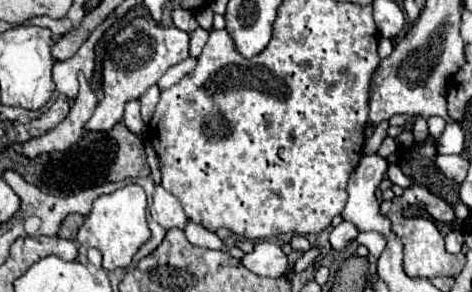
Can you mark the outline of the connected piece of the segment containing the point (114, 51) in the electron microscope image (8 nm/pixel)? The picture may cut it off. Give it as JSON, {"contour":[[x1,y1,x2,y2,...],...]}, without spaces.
{"contour":[[135,18,125,26,107,48,103,62,103,92,105,98,95,108,91,120,85,124,87,132,109,132,117,122,123,120,123,108,129,100,139,100,149,86,157,84,159,78,175,64,189,58,189,34,177,28,163,28,153,20]]}

